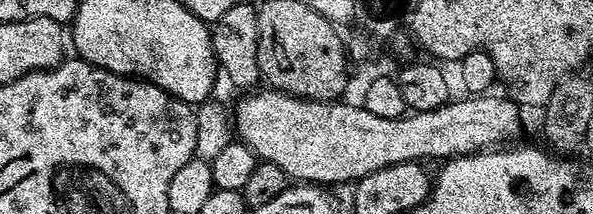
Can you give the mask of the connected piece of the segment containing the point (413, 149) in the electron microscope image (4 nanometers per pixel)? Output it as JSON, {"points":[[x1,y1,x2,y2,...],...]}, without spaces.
{"points":[[258,88,239,100,238,107,232,110,232,125,237,137,252,148,261,161,280,164,280,168,284,168,291,180,302,184,353,184,392,164,416,162,426,157,449,160,460,154,477,154,514,140,509,138,514,138,521,132,523,111,509,97,497,98,496,95,497,93,487,92,462,96,459,102,451,100,435,110,410,112,401,118,385,118,368,112,365,105,349,106,346,100,311,102,309,98,298,98,283,90]]}

